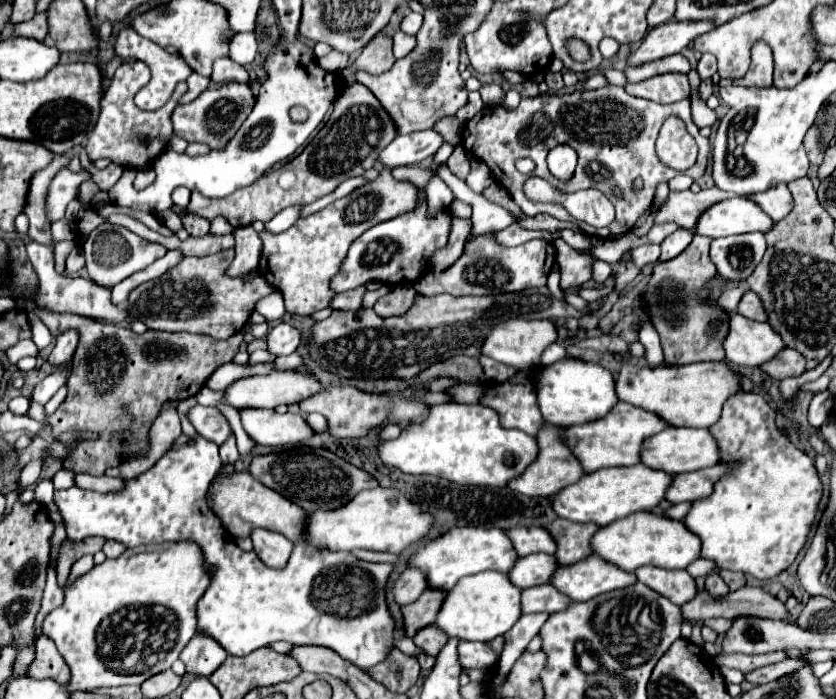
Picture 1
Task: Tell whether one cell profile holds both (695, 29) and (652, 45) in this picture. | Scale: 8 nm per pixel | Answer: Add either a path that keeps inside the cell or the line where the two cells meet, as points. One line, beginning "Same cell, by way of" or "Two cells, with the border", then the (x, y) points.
Same cell, by way of (673, 43)

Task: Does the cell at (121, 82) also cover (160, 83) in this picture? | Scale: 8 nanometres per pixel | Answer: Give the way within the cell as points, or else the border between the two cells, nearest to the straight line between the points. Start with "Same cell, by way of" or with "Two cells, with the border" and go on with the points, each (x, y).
Two cells, with the border (145, 64), (150, 68), (151, 79), (145, 87), (142, 87), (136, 93), (134, 102)

